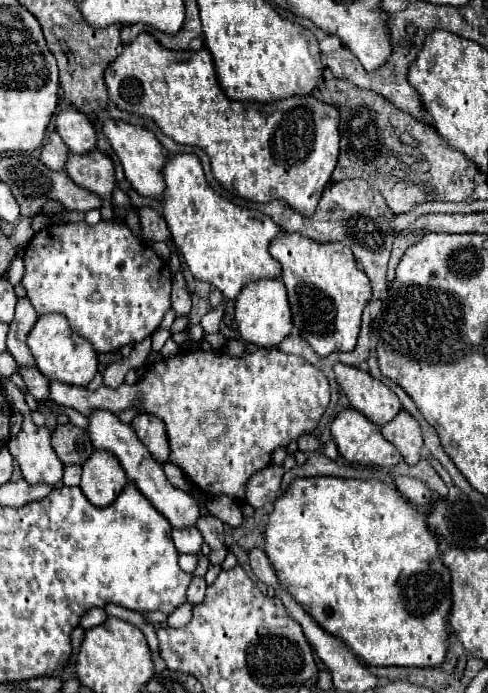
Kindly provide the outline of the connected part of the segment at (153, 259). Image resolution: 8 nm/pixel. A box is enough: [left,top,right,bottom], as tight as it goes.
[22,220,172,352]

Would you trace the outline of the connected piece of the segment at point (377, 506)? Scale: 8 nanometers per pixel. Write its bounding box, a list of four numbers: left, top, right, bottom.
[266,476,452,668]

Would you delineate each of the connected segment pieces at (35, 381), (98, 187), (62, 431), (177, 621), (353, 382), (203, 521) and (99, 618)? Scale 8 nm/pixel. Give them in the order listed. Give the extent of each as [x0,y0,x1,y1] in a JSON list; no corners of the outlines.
[[18,368,50,402],[66,150,116,200],[52,424,94,466],[168,602,192,628],[334,362,402,426],[196,516,226,564],[80,608,108,630]]

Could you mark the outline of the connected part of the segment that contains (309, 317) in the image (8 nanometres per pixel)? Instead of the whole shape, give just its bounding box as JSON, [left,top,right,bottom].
[270,232,372,354]

